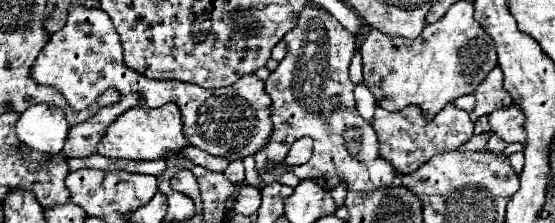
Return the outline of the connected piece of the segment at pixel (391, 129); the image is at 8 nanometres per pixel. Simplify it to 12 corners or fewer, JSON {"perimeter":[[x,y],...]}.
{"perimeter":[[448,104],[428,122],[418,106],[376,110],[380,156],[412,174],[472,138]]}

